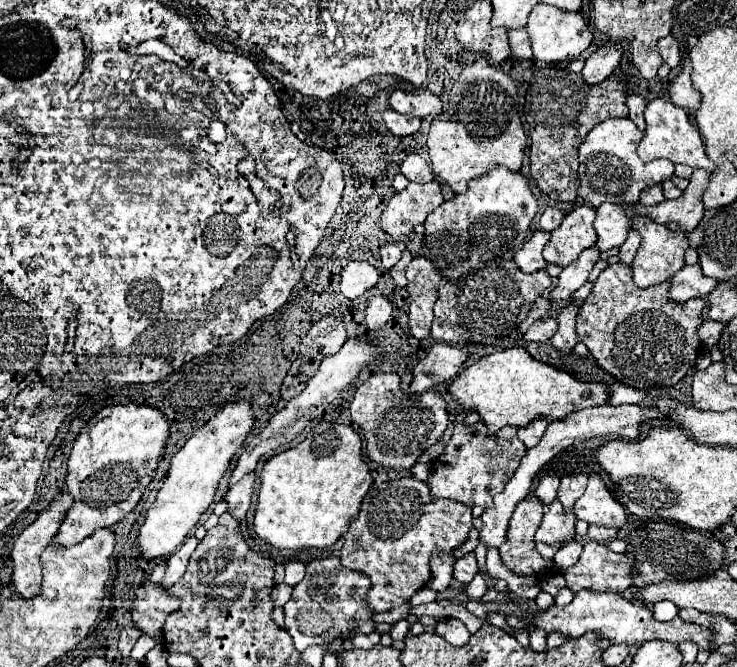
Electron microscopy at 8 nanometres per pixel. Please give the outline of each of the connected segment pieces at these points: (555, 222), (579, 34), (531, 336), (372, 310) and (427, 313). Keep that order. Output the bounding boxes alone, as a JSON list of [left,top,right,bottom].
[[539,207,563,231],[527,3,593,63],[523,317,557,341],[365,295,391,331],[407,257,441,339]]

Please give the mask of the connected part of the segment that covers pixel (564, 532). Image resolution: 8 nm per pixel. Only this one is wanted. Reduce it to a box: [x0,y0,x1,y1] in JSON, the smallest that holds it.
[535,499,575,547]

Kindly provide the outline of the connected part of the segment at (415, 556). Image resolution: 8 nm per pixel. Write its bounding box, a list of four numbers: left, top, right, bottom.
[341,477,473,613]

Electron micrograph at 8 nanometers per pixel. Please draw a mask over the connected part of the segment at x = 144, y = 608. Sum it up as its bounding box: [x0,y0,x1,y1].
[131,581,181,637]

